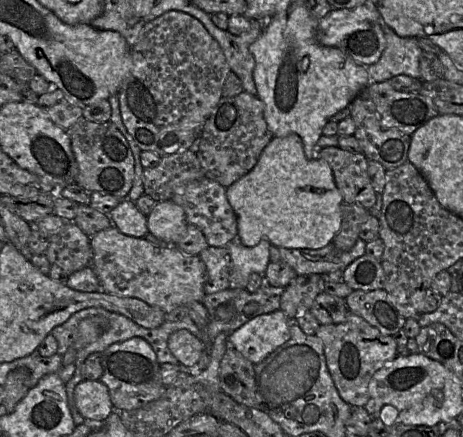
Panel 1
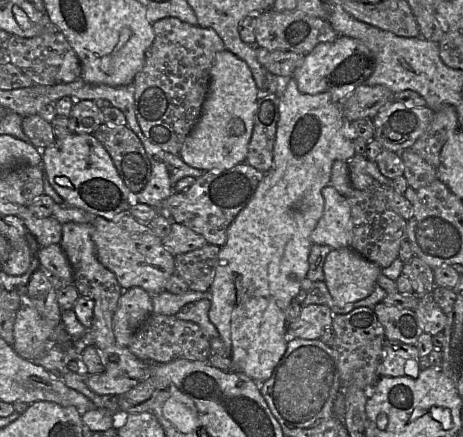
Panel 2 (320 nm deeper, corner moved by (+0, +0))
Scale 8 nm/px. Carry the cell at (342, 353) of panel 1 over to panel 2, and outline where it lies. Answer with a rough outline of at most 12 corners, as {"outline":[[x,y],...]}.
{"outline":[[385,339],[379,377],[400,377],[408,360],[418,361],[415,345]]}

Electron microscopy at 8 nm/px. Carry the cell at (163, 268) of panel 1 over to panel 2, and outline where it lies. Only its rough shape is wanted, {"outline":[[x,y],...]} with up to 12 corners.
{"outline":[[129,213],[94,217],[100,263],[123,290],[164,291],[175,261]]}

